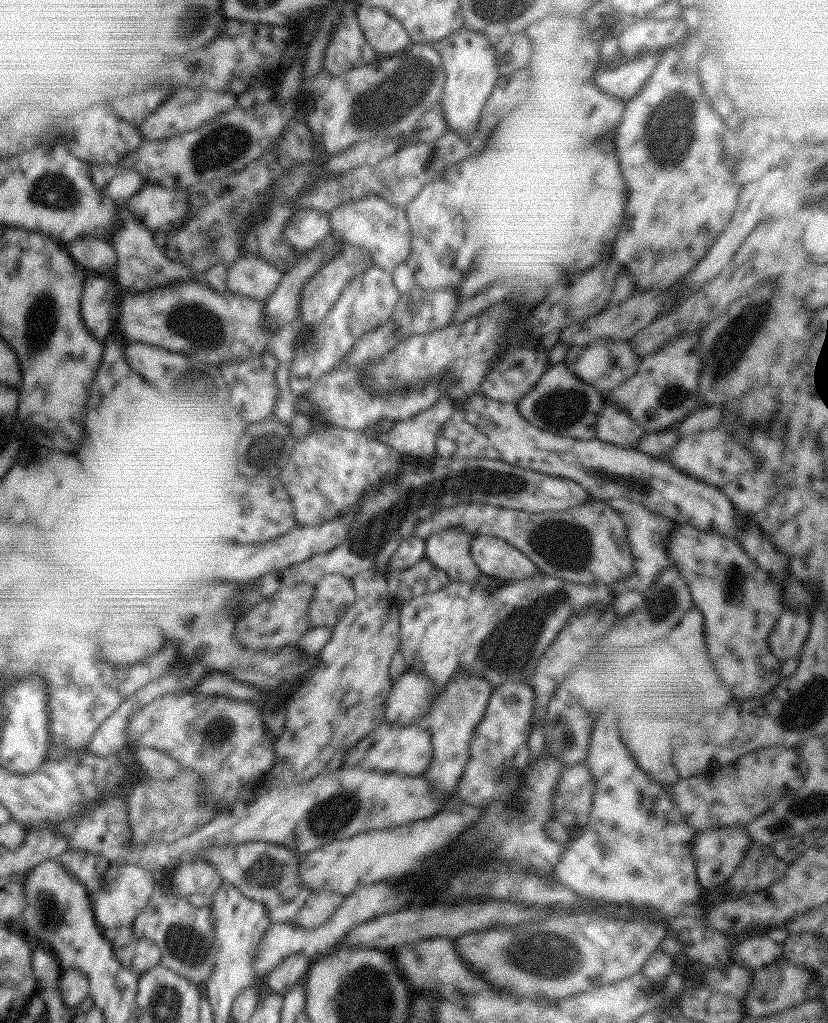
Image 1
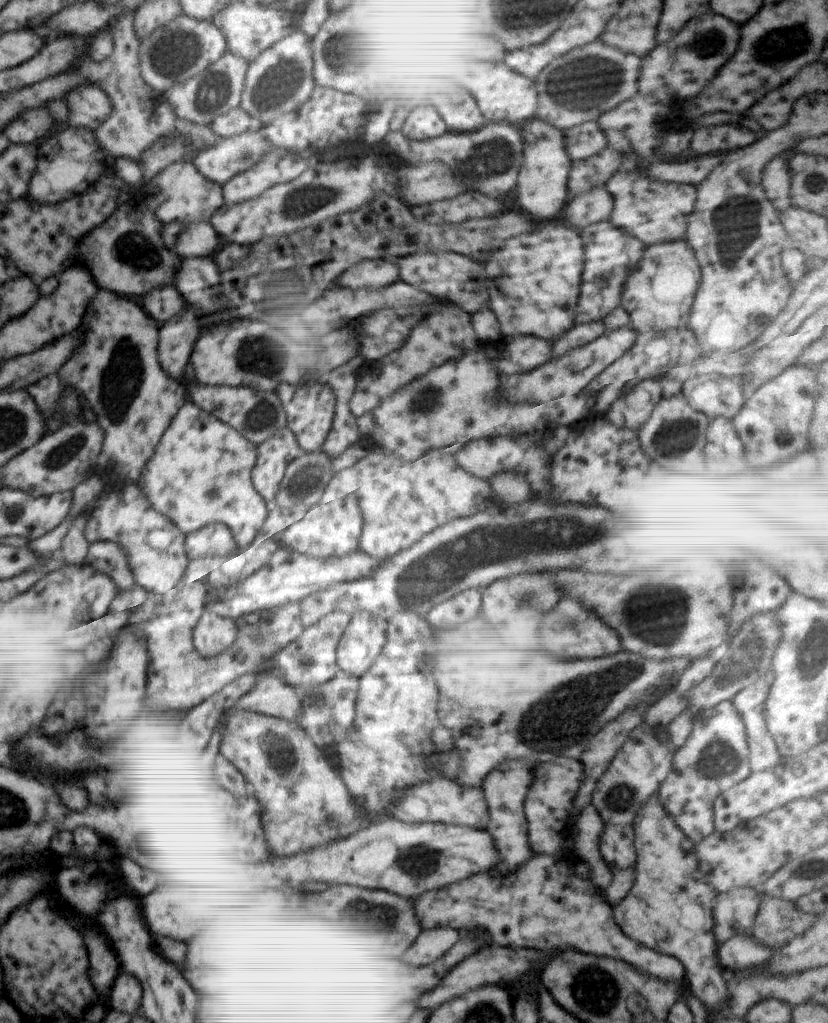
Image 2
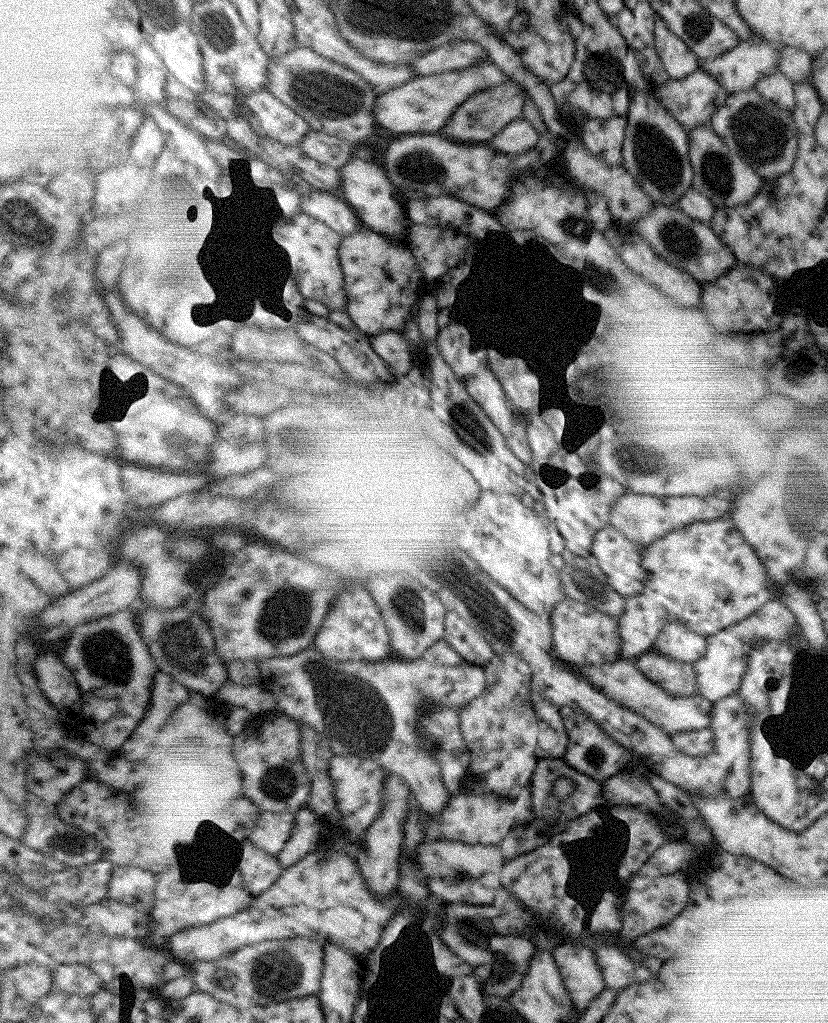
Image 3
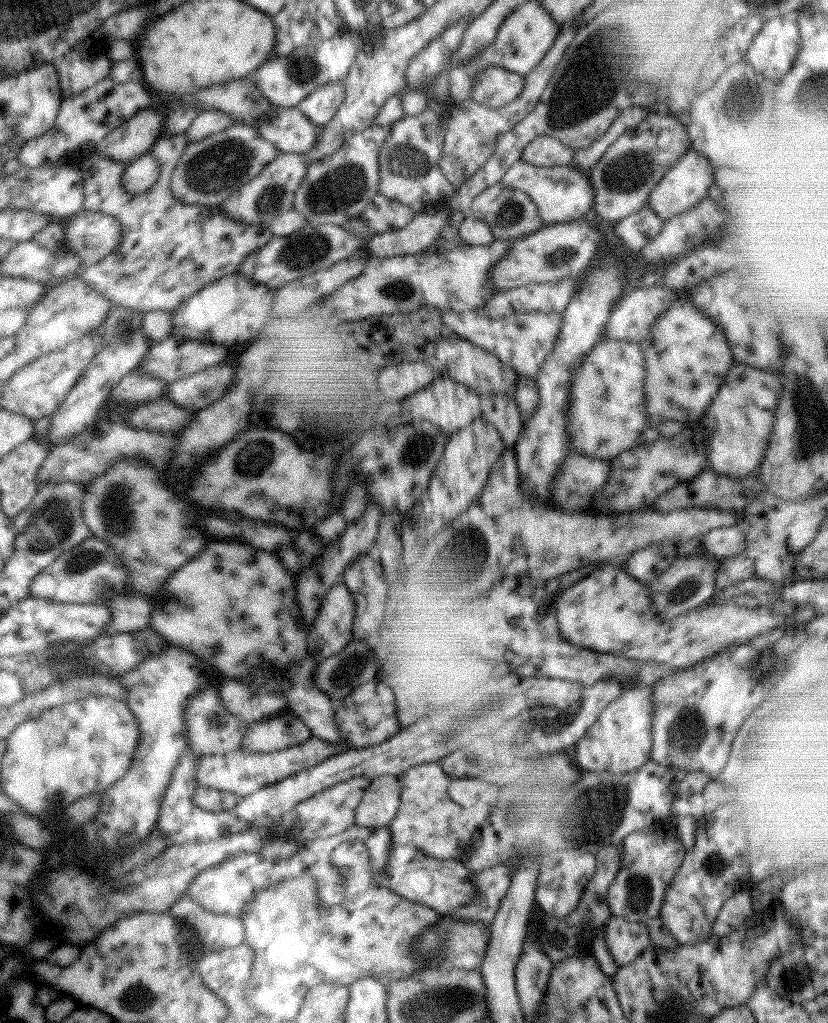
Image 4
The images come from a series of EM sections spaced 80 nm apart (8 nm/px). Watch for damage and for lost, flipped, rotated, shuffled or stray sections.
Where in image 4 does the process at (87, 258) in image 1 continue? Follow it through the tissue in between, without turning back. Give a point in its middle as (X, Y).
(159, 414)

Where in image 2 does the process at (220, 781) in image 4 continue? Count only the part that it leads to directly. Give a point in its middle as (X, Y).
(286, 575)

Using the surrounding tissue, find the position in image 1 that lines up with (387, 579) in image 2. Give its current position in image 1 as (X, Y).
(340, 544)

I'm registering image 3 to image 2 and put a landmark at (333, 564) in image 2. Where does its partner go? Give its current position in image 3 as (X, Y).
(581, 667)

